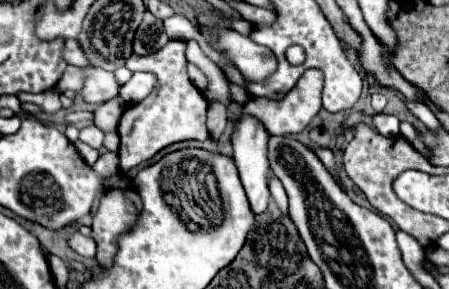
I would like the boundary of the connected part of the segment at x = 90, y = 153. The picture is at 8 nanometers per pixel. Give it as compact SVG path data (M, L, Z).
M75 141L75 147L77 147L77 151L81 153L81 157L87 161L88 165L94 165L97 161L97 157L99 157L99 151L97 151L97 149L89 147L89 145L83 143L83 141Z

